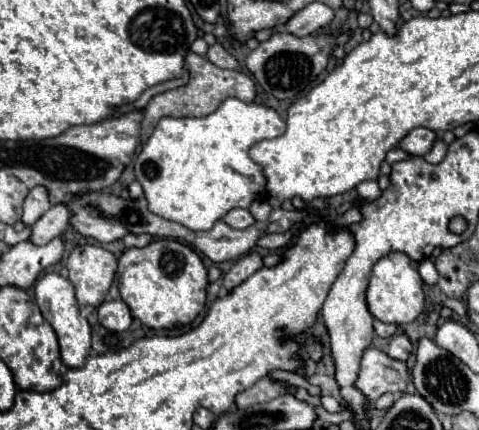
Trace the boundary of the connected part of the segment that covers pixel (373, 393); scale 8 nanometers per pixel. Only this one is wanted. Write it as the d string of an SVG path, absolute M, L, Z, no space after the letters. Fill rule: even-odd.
M369 347L361 357L361 369L359 369L355 387L367 397L369 403L373 403L383 393L389 393L389 391L395 395L401 395L405 391L407 379L409 379L409 373L405 363L391 359L389 355L385 355L375 347Z

